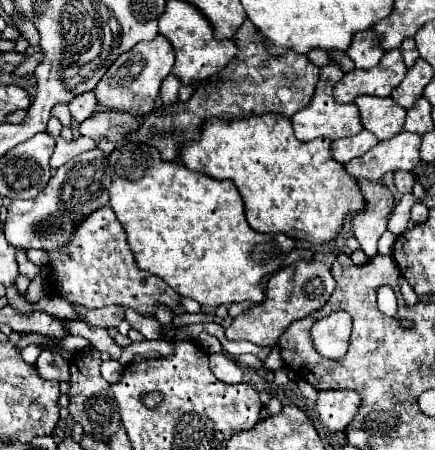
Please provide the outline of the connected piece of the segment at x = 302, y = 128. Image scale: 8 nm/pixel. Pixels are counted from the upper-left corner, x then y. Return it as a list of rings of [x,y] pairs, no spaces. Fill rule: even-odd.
[[[330,62],[326,68],[320,68],[320,80],[318,80],[318,86],[316,86],[316,92],[314,92],[310,104],[292,116],[292,126],[294,126],[294,132],[296,132],[296,138],[298,138],[298,140],[302,140],[302,142],[310,142],[310,140],[314,140],[314,138],[340,140],[340,138],[344,138],[344,136],[358,134],[358,132],[362,130],[360,114],[358,114],[356,104],[338,104],[338,102],[334,100],[334,96],[332,96],[334,84],[336,84],[342,76],[344,76],[344,72],[342,72],[340,66],[334,64],[334,62]]]

